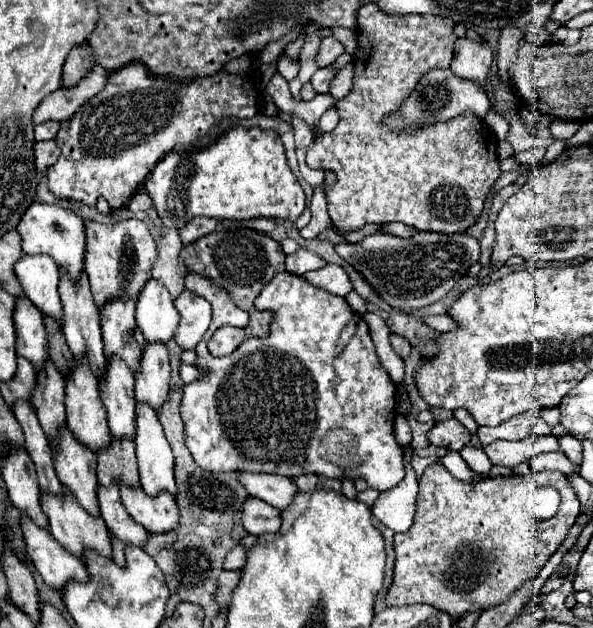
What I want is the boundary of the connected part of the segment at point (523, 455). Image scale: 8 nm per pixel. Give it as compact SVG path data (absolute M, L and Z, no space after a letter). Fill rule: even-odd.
M529 434L523 440L515 440L515 442L497 440L489 444L489 448L483 448L483 450L493 464L515 468L523 460L529 460L531 456L535 456L531 450L533 446L543 446L543 444L553 444L553 450L549 452L559 452L557 436L537 436L537 434Z

